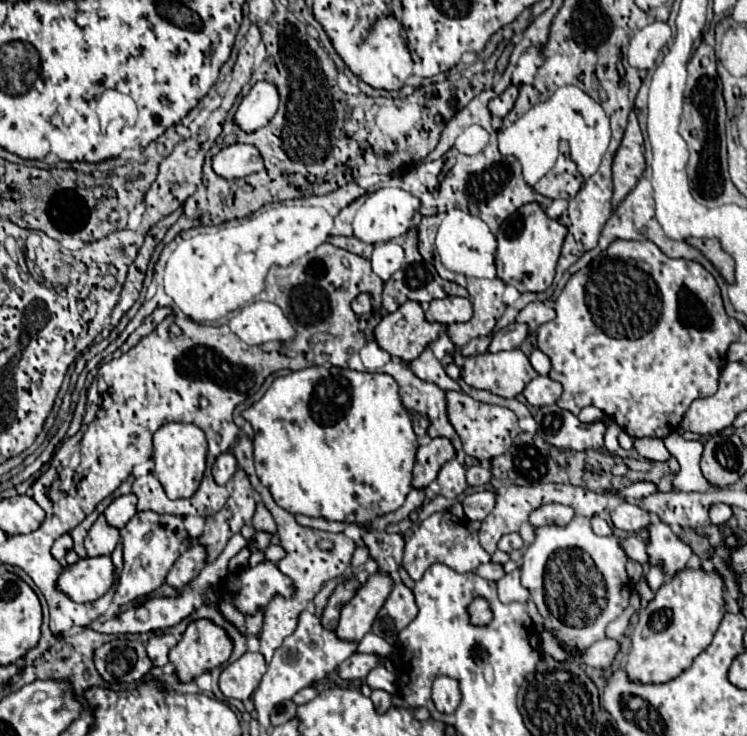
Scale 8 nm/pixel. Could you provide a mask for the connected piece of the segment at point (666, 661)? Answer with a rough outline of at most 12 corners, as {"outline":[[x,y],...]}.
{"outline":[[690,568],[638,612],[624,664],[666,684],[710,646],[722,578]]}

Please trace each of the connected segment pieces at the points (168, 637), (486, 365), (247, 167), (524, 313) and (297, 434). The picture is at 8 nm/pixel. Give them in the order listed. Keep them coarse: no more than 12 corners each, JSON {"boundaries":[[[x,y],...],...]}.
{"boundaries":[[[172,634],[152,636],[146,644],[154,666],[168,664],[176,646]],[[520,350],[456,356],[468,386],[516,398],[536,378]],[[234,144],[212,158],[212,170],[236,180],[262,170],[250,144]],[[530,302],[518,312],[516,322],[528,324],[530,332],[556,318],[546,302]],[[290,372],[242,412],[290,514],[368,524],[412,490],[390,374]]]}

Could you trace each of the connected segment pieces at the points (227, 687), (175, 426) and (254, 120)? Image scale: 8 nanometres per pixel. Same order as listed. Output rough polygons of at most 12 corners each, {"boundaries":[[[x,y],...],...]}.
{"boundaries":[[[246,652],[220,674],[226,698],[248,700],[260,686],[266,660]],[[194,424],[154,434],[154,476],[172,500],[198,490],[208,452]],[[256,82],[238,104],[234,124],[246,134],[278,110],[276,86]]]}

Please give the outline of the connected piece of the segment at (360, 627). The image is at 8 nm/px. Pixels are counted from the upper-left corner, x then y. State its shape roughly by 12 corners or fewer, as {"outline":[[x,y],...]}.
{"outline":[[372,574],[342,608],[336,636],[358,642],[392,590]]}

